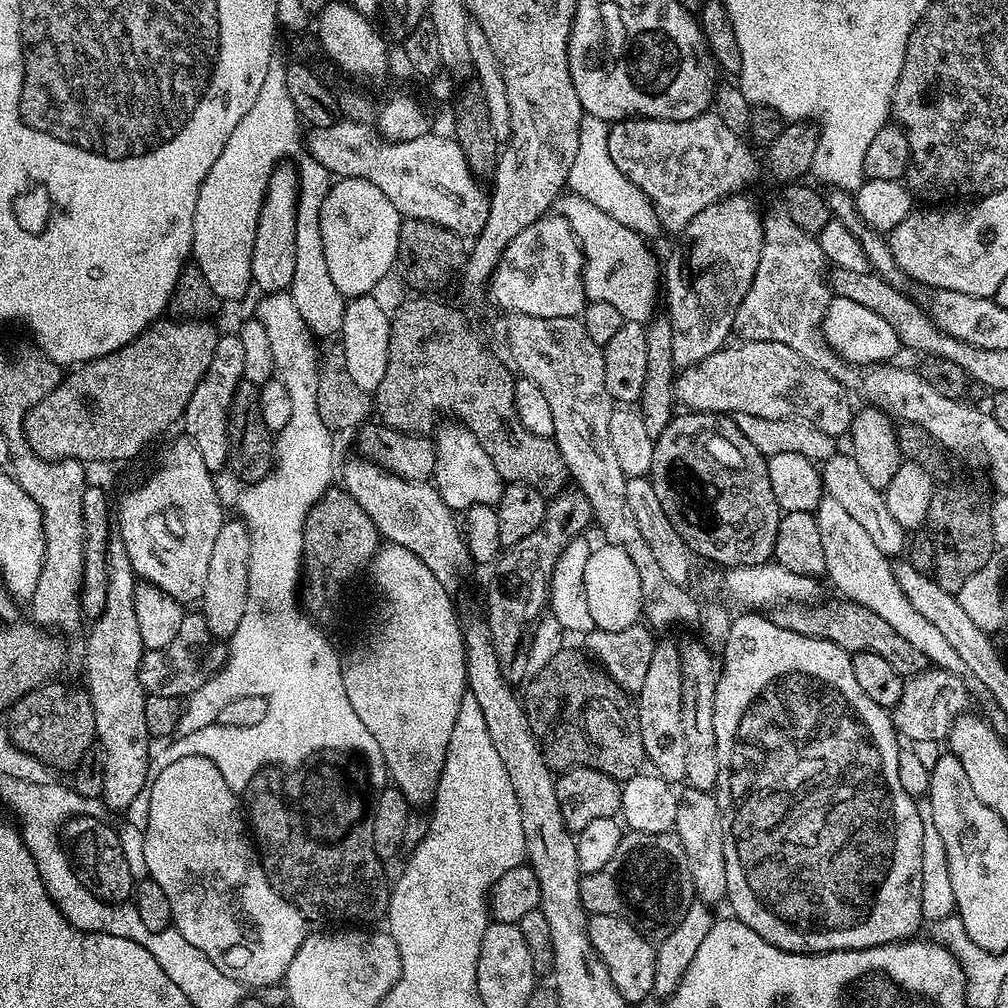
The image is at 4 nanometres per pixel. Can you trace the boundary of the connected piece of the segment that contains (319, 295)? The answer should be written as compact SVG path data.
M301 156L300 164L298 163L300 194L296 202L296 265L290 291L312 335L317 338L332 338L341 331L346 305L346 297L336 289L330 278L322 246L322 202L326 202L326 194L332 189L334 180L313 156Z

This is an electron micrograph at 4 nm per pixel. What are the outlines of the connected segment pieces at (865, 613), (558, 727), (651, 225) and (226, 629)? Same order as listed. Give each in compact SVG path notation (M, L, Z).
M847 598L836 599L840 600L817 603L815 606L792 606L785 611L786 614L777 613L773 620L783 629L794 630L803 636L818 637L819 640L832 641L853 654L858 652L879 654L882 658L886 658L886 662L890 662L890 666L894 666L894 670L898 670L900 676L905 678L916 676L929 667L922 650L910 646L910 642L906 642L906 638L902 638L902 634L898 634L898 630L894 630L894 626L889 626L887 621L883 621L878 614L856 601Z
M580 652L554 653L541 666L540 673L523 685L524 713L530 722L530 730L534 730L536 741L544 751L544 760L557 773L566 772L569 768L593 768L617 782L641 775L643 768L640 767L645 767L646 757L633 697L619 688L599 667L591 668L588 665L589 657Z
M587 114L584 116L579 128L578 154L575 156L574 165L570 168L567 189L573 195L586 198L588 202L593 203L604 213L610 214L628 229L633 229L640 236L651 238L661 235L662 229L656 208L642 190L622 174L610 158L608 130L607 121Z
M225 519L218 530L218 538L214 541L214 550L210 553L210 566L206 574L206 586L202 597L202 615L206 618L206 626L210 626L213 637L231 638L234 630L238 630L238 622L242 622L242 610L246 610L246 594L248 593L248 563L250 562L250 530L243 519Z

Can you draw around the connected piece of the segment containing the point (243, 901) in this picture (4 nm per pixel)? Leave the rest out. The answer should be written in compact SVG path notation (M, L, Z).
M197 756L178 758L178 762L170 762L170 766L159 769L151 777L146 800L147 796L148 825L144 828L144 864L148 867L147 875L150 879L158 882L158 886L162 886L162 891L166 893L166 898L170 898L174 927L182 934L182 938L186 938L186 942L190 946L202 950L202 954L206 954L206 958L210 958L210 962L214 962L214 966L218 966L218 970L222 970L222 974L234 978L239 984L252 990L259 990L270 987L272 984L281 983L285 979L290 962L294 962L294 954L298 954L298 946L302 946L306 935L306 921L301 912L285 896L279 896L276 893L274 886L266 878L255 843L246 827L246 816L242 811L241 801L240 804L236 801L239 800L237 793L233 792L230 786L226 786L226 778L222 778L222 774L218 774L218 766L214 766L214 762L210 762L210 758L198 758Z

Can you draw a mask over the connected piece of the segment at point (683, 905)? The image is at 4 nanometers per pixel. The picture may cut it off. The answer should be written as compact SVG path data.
M629 831L621 835L614 858L610 858L602 870L587 873L581 879L580 897L585 912L629 920L649 940L665 940L678 922L686 918L694 902L692 871L686 850L675 831L658 834Z

